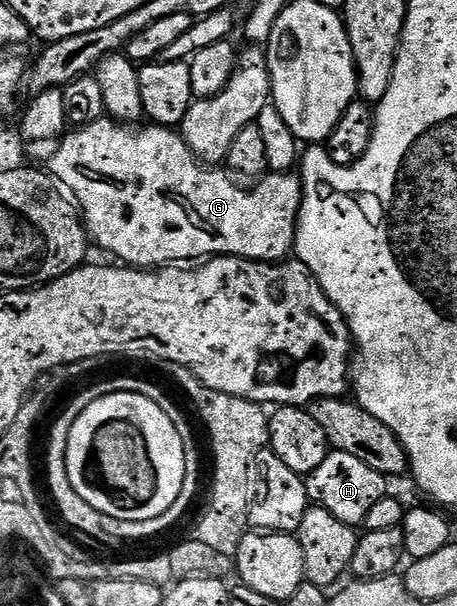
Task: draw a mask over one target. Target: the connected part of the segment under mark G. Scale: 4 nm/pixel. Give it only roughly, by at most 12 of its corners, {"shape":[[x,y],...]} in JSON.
{"shape":[[175,129],[63,135],[49,175],[147,270],[294,252],[302,182],[245,192]]}

